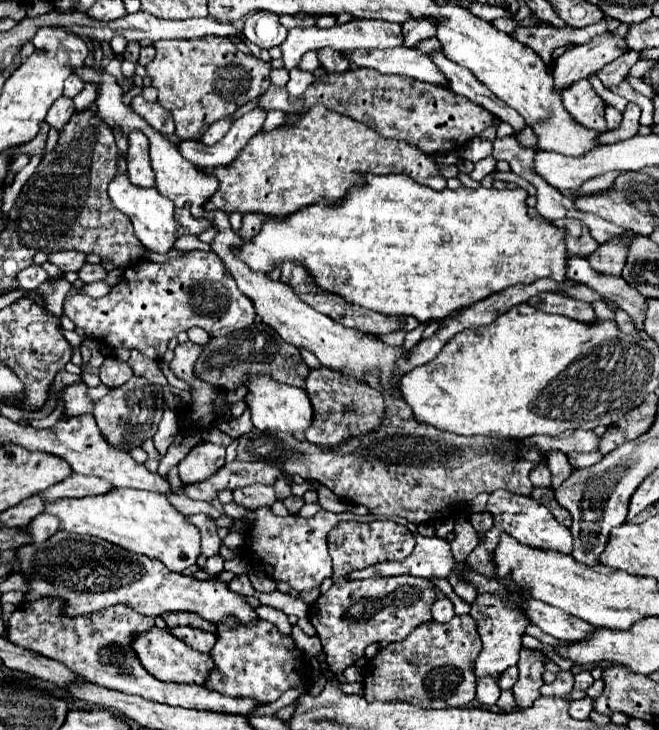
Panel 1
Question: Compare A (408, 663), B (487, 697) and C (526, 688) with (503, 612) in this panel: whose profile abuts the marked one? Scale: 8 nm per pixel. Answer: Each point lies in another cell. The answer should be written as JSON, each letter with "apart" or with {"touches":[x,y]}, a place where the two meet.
{"A":{"touches":[481,644]},"B":{"touches":[487,677]},"C":{"touches":[518,656]}}

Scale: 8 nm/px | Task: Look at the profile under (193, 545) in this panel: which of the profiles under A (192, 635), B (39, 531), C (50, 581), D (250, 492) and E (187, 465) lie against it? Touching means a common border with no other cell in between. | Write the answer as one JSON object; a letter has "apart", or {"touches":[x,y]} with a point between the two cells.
{"A":"apart","B":{"touches":[55,518]},"C":{"touches":[123,548]},"D":"apart","E":"apart"}

